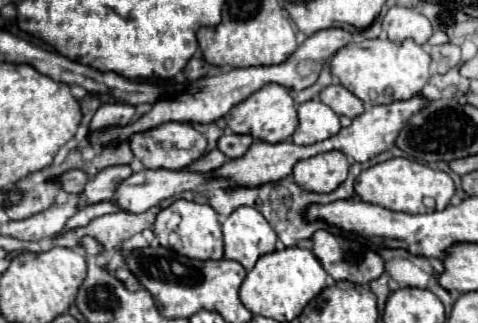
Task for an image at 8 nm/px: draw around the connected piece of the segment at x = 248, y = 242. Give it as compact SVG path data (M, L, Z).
M243 205L222 223L224 257L238 261L246 271L258 257L276 251L276 233L258 207Z

